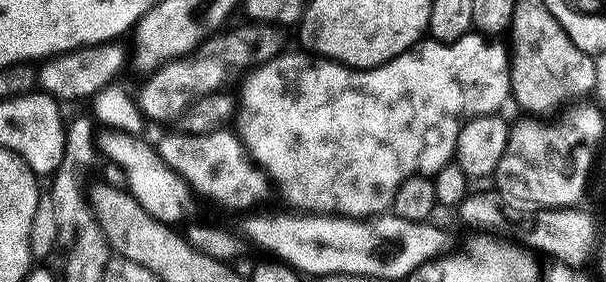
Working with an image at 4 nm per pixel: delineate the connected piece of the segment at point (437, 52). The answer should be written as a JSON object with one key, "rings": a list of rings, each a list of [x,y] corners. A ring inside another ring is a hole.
{"rings":[[[470,31],[459,39],[448,43],[422,40],[413,46],[407,53],[400,53],[390,61],[376,65],[374,69],[354,69],[342,65],[339,61],[330,61],[320,55],[314,55],[309,51],[301,53],[289,53],[283,51],[278,57],[272,57],[269,61],[260,62],[256,67],[250,68],[244,74],[245,82],[241,85],[241,94],[235,97],[235,118],[237,127],[235,134],[241,141],[248,160],[265,175],[270,182],[277,184],[281,197],[289,205],[294,205],[294,210],[308,211],[313,215],[336,215],[338,217],[350,217],[352,219],[368,219],[384,214],[390,208],[395,199],[395,191],[412,177],[432,175],[438,173],[442,167],[454,160],[457,152],[457,140],[459,131],[471,119],[482,117],[488,113],[496,114],[497,109],[511,97],[509,87],[509,67],[511,64],[510,54],[501,43],[490,43],[476,31]]]}

